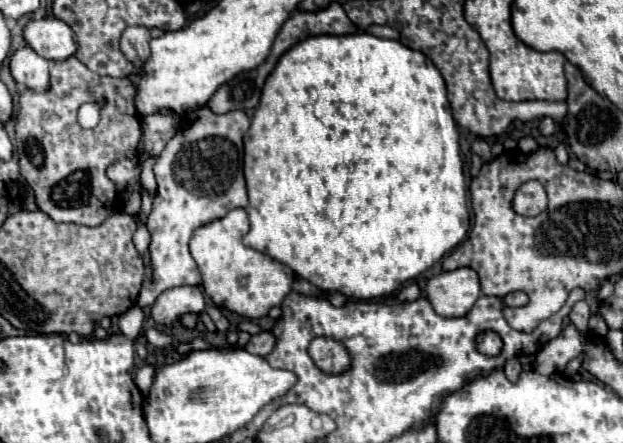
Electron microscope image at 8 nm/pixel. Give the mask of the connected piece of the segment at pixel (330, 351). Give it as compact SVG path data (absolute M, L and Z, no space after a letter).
M319 336L309 346L309 356L317 364L317 368L325 374L343 374L351 368L351 354L345 344L333 338Z

